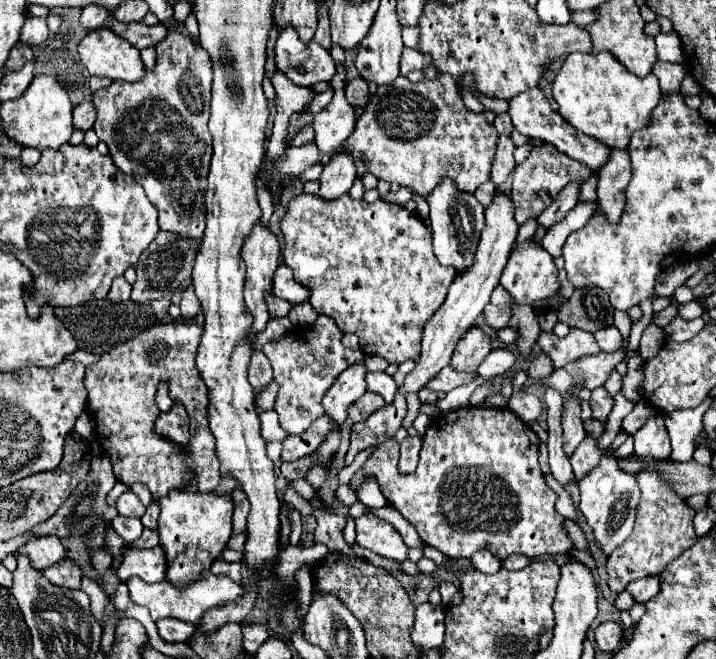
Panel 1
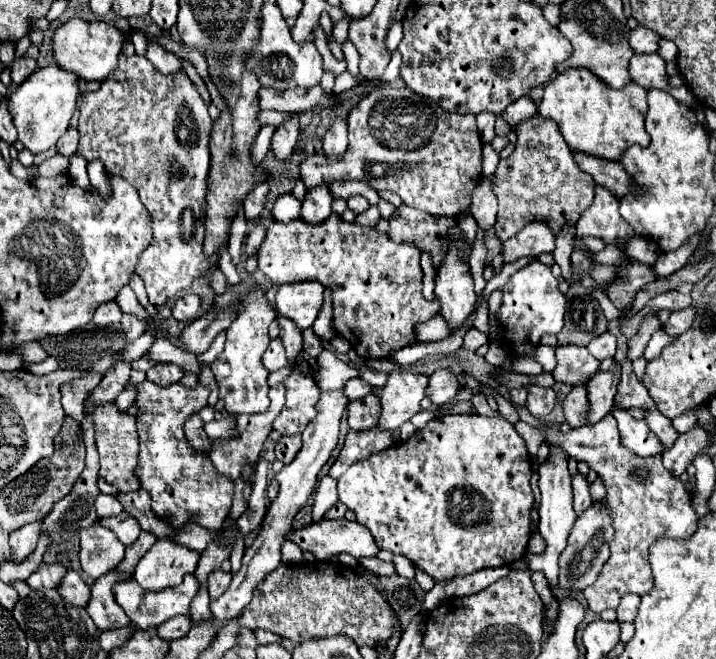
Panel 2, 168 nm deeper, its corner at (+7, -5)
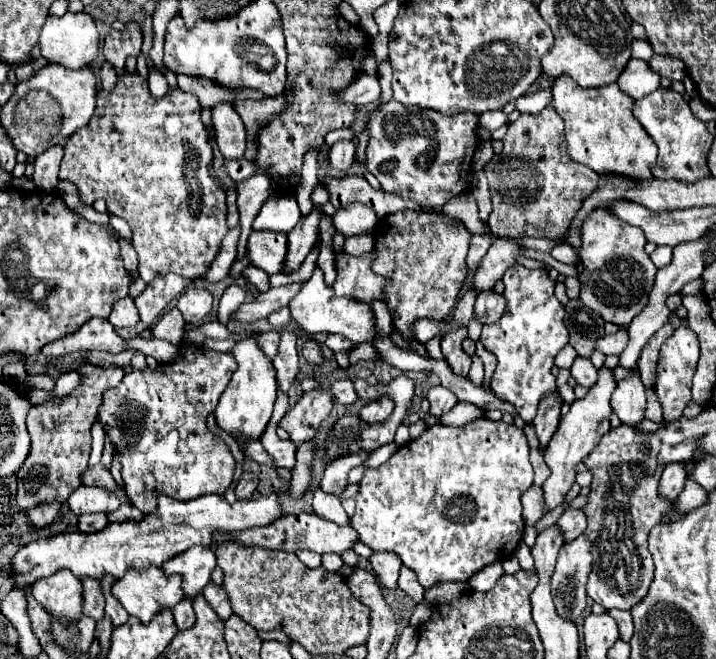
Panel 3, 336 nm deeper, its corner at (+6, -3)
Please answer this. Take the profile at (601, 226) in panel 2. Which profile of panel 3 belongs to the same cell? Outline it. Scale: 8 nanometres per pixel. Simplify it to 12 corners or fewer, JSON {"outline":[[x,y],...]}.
{"outline":[[583,222],[581,302],[629,326],[657,268],[637,226]]}

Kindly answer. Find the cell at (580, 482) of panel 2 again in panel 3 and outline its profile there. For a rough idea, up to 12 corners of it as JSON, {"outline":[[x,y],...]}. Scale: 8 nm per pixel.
{"outline":[[567,508],[557,520],[565,542],[585,532],[583,508]]}

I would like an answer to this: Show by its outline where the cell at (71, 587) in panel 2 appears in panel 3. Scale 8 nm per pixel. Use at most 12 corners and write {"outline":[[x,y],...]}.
{"outline":[[79,578],[83,584],[83,614],[101,620],[105,598],[95,578]]}

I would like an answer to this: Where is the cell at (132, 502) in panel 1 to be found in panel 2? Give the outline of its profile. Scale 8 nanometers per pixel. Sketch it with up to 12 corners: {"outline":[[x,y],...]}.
{"outline":[[96,496],[94,506],[100,518],[124,512],[114,496]]}

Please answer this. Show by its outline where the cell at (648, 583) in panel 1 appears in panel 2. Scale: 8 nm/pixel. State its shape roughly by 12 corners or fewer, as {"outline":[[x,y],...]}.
{"outline":[[624,596],[616,608],[618,622],[634,622],[640,596]]}

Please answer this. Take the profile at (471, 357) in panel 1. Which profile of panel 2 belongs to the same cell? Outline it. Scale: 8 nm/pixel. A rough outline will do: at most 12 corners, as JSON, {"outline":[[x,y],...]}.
{"outline":[[446,368],[430,376],[426,396],[434,406],[448,404],[460,390]]}

